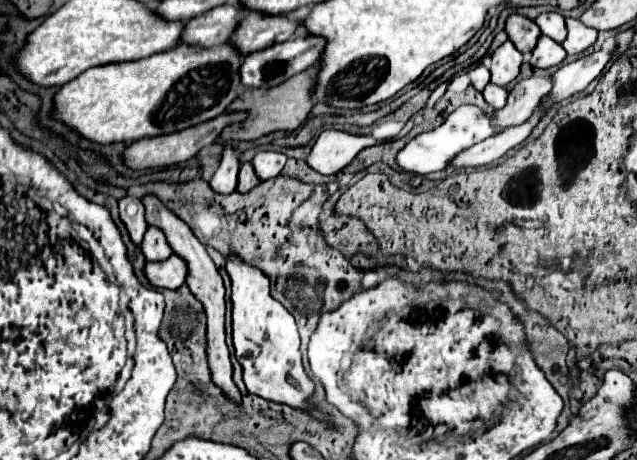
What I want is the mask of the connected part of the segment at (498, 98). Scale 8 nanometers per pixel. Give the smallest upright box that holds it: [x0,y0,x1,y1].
[483,84,507,108]

